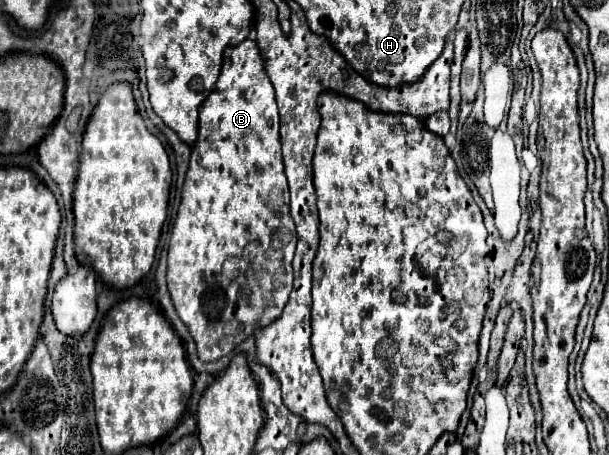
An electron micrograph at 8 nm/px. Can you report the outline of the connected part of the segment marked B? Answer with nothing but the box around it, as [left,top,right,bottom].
[168,40,296,362]

